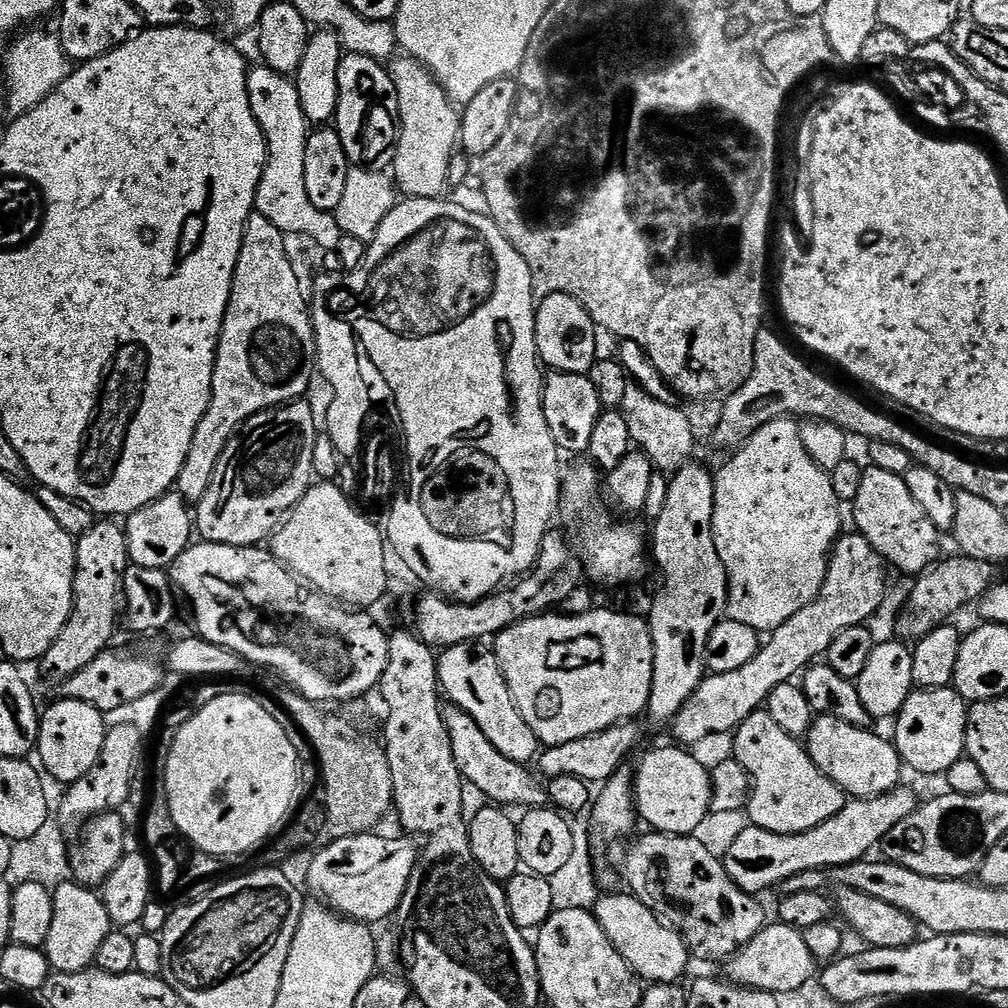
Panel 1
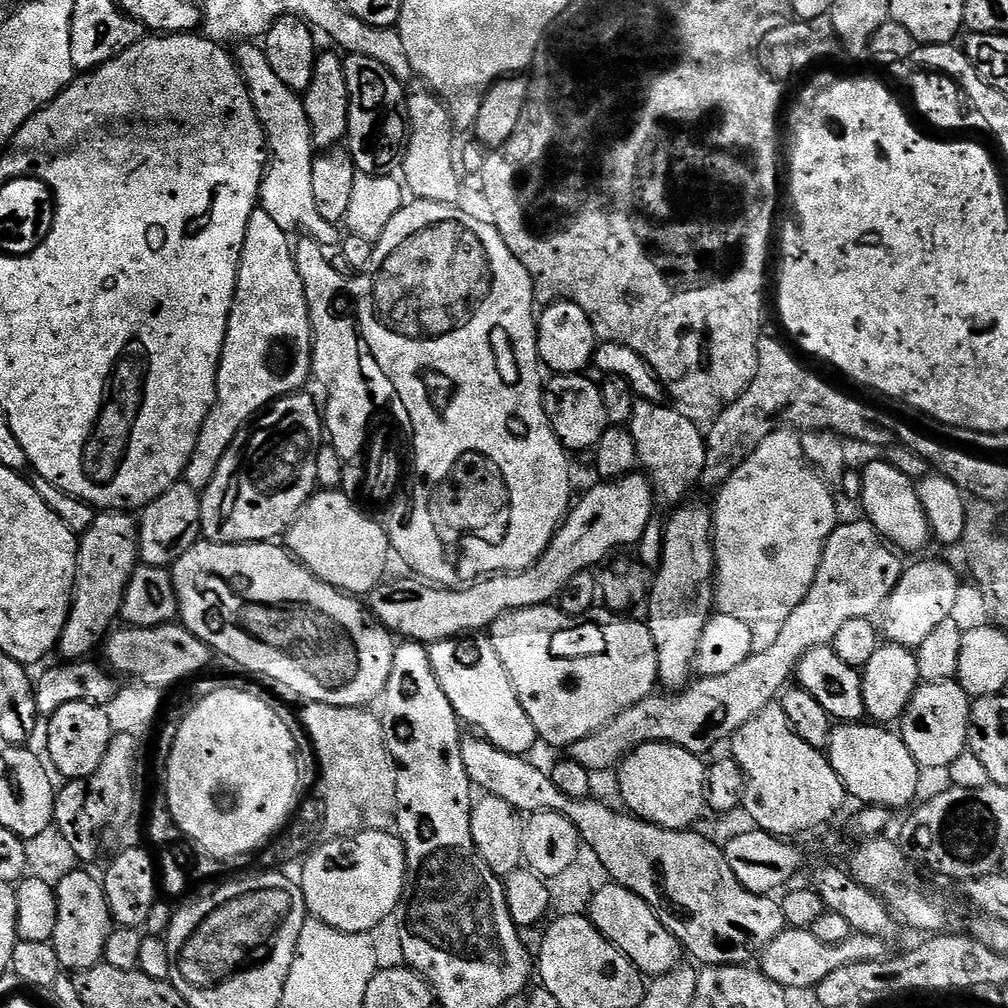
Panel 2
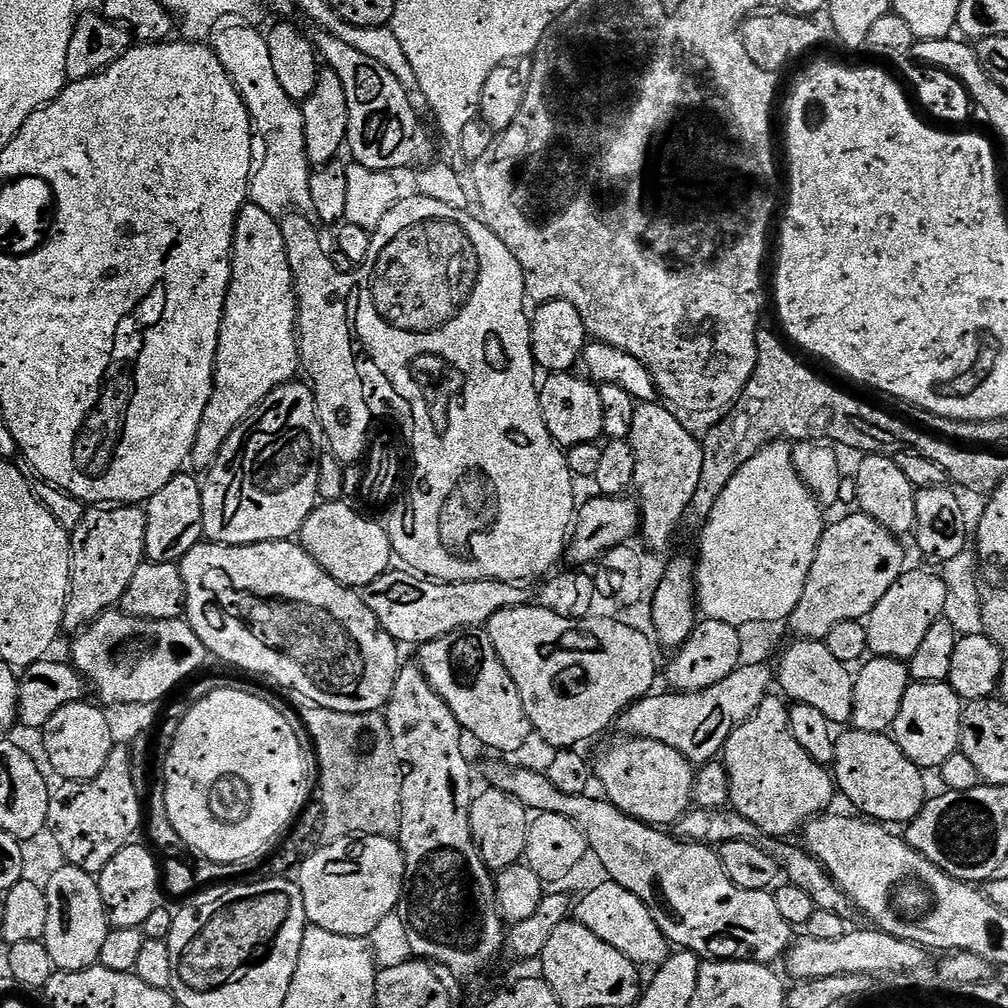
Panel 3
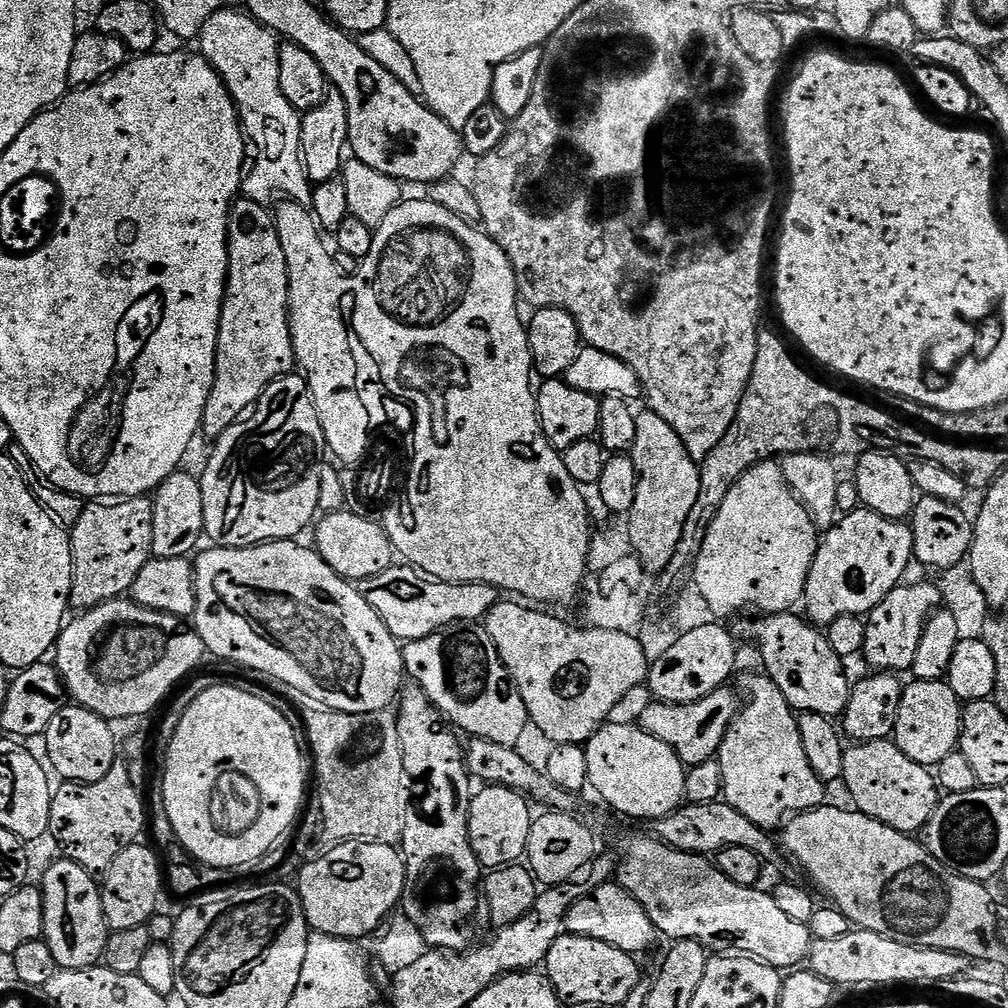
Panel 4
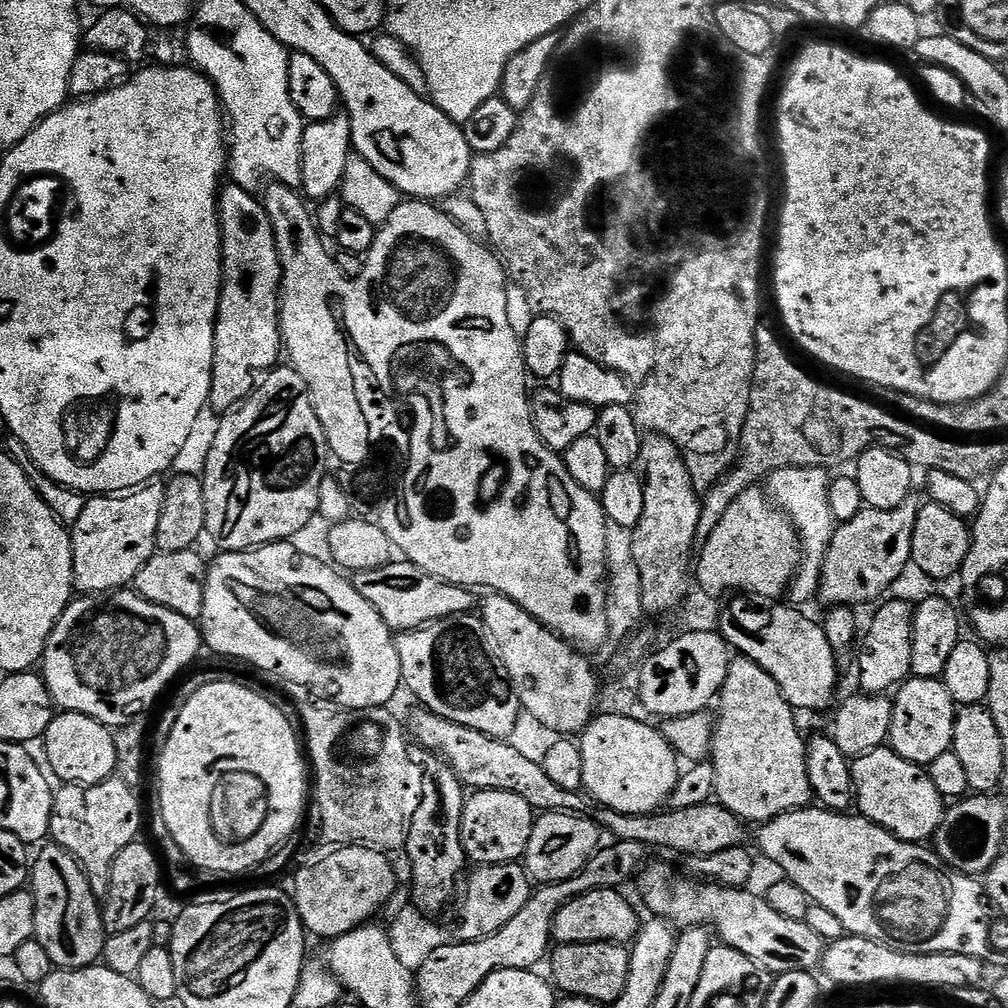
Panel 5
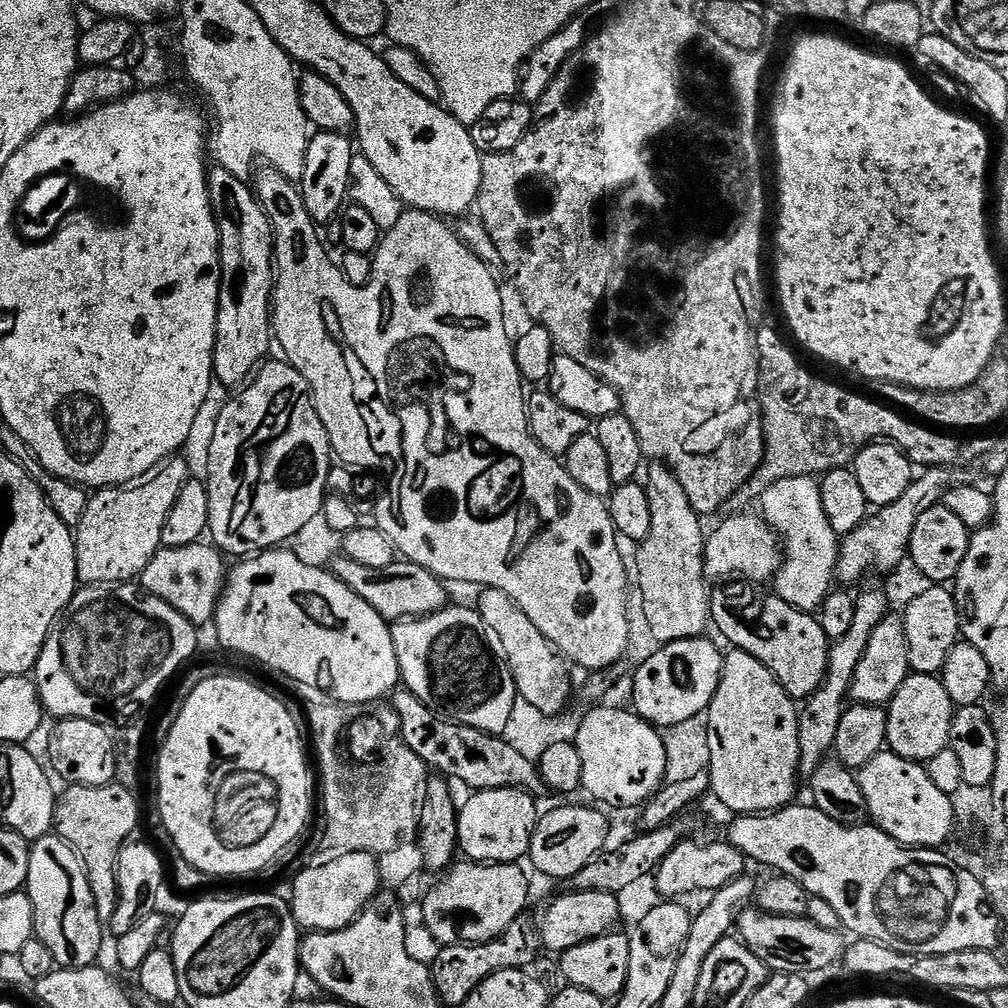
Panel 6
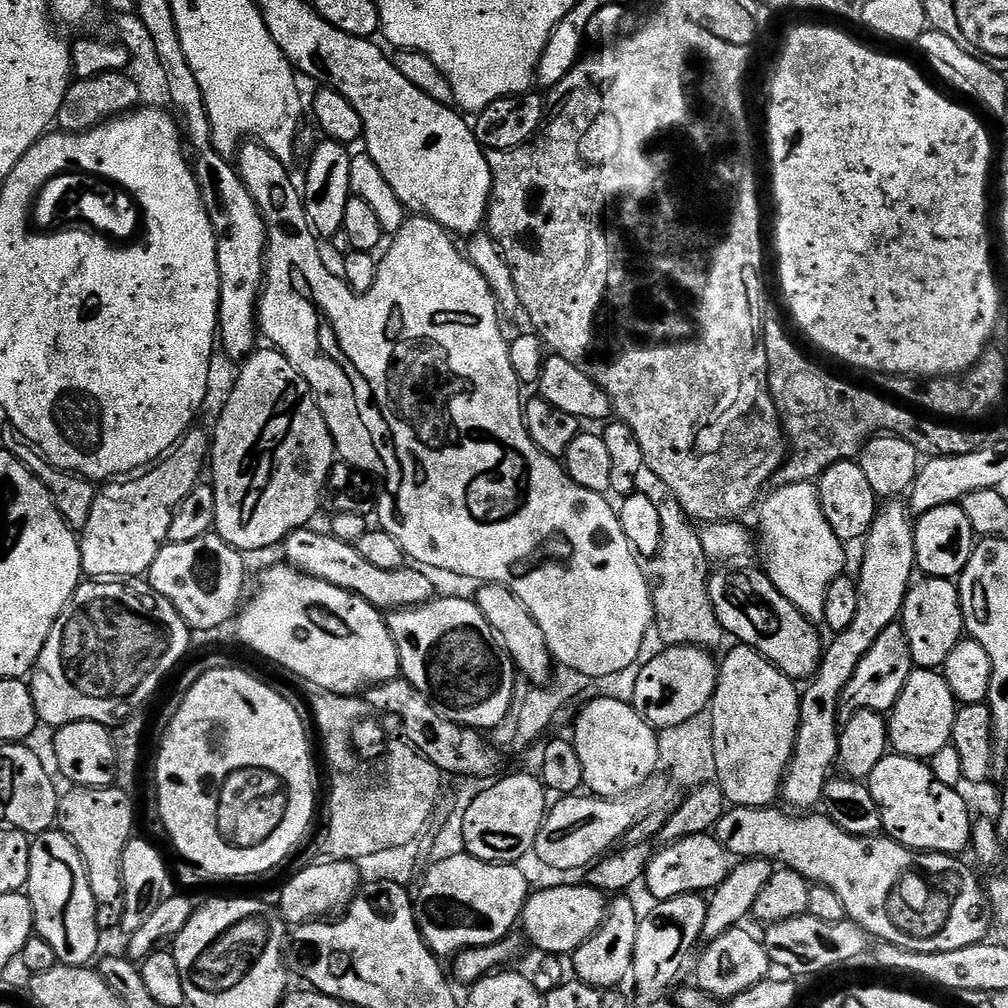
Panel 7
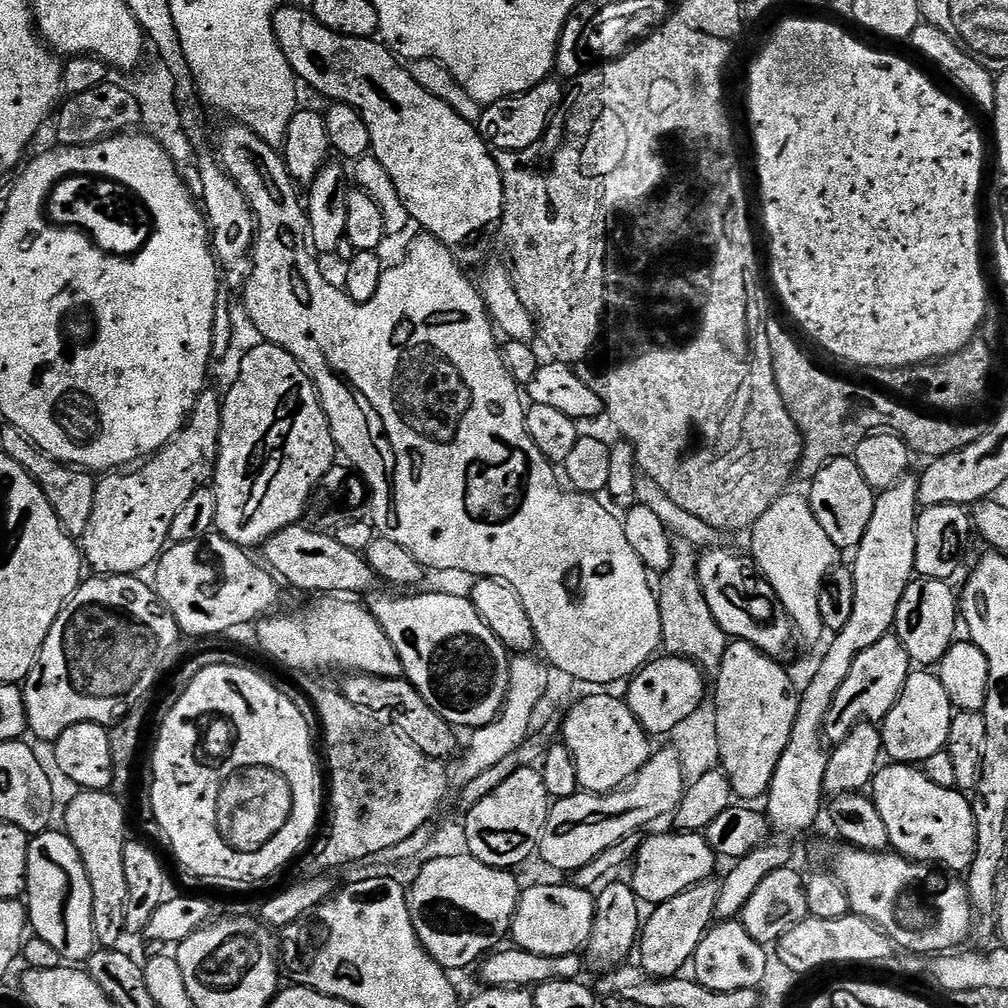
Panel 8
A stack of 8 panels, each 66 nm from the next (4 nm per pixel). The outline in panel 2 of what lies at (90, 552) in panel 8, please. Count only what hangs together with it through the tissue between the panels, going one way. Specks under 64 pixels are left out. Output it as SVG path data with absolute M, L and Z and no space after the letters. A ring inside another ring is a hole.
M124 510L101 511L79 537L72 608L58 645L61 661L80 662L91 657L88 655L103 645L117 623L128 580L138 567L138 524L128 516L131 515Z

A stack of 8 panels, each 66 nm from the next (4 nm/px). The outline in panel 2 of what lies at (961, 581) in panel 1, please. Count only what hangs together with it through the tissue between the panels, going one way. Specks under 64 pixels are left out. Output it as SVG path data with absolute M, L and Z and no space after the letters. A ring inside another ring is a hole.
M924 560L921 564L910 565L909 568L907 565L901 571L900 581L894 586L894 590L886 598L884 607L878 613L883 639L902 648L920 648L922 642L926 642L926 637L937 626L953 619L952 611L959 600L960 580L956 577L954 569L947 568L936 560Z

